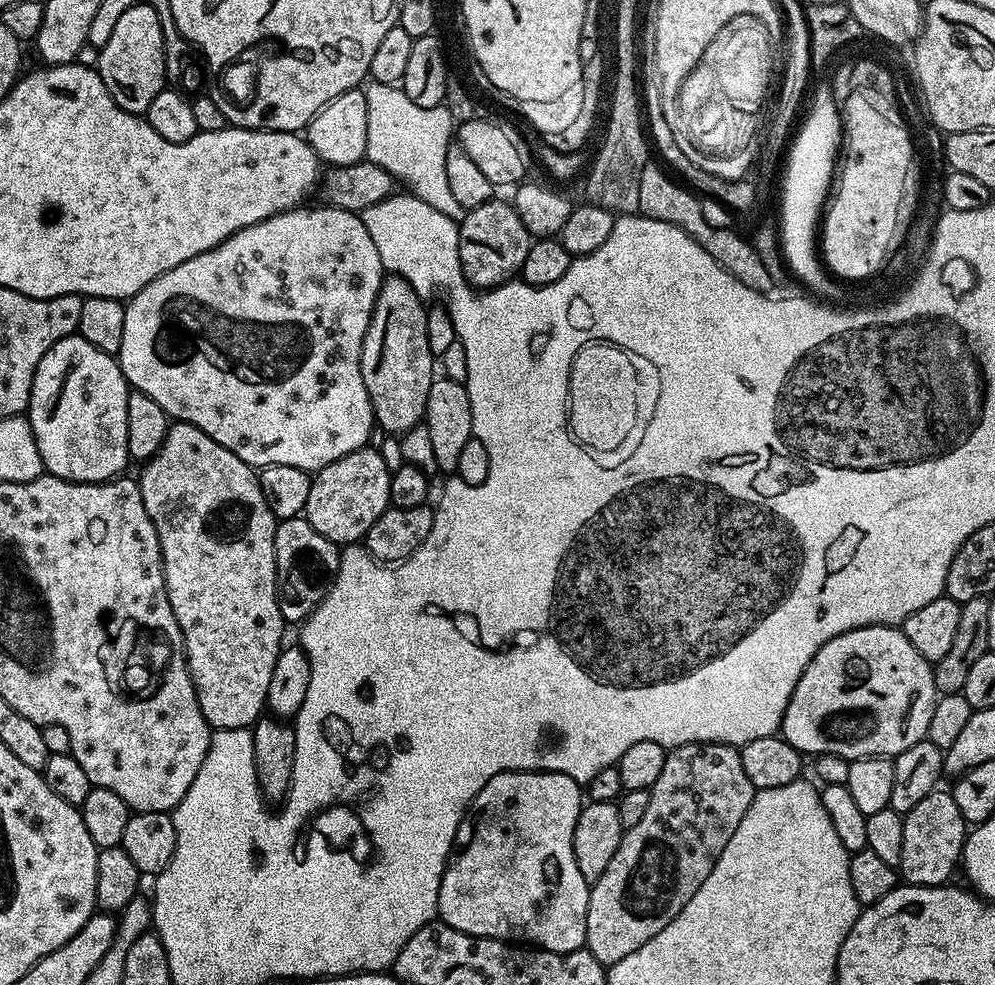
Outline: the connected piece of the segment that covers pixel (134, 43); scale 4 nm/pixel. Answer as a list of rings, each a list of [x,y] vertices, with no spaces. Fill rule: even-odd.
[[[147,2],[130,6],[114,22],[106,46],[99,49],[100,65],[98,71],[110,98],[122,112],[147,113],[150,102],[166,87],[166,57],[164,54],[164,31],[158,14]]]

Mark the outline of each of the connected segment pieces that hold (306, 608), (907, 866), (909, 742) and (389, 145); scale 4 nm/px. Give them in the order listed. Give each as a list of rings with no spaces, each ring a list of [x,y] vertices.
[[[303,515],[277,523],[274,534],[274,558],[276,559],[276,597],[278,610],[289,625],[299,625],[322,602],[330,590],[340,565],[341,549],[332,541],[322,538]]]
[[[932,791],[912,810],[903,815],[902,858],[898,872],[909,884],[921,884],[934,887],[935,884],[948,884],[952,871],[957,871],[964,855],[964,837],[966,822],[958,802],[954,802],[951,791]]]
[[[872,624],[869,628],[838,634],[810,658],[802,678],[798,678],[779,735],[800,753],[809,752],[812,756],[841,756],[844,762],[864,760],[868,756],[895,758],[928,735],[930,714],[934,714],[938,699],[932,670],[933,665],[910,646],[899,627]]]
[[[369,83],[364,88],[366,98],[366,146],[368,147],[367,159],[372,160],[382,170],[386,170],[392,176],[393,181],[405,184],[407,191],[416,196],[422,202],[434,206],[434,210],[442,210],[446,218],[461,221],[464,218],[465,208],[458,206],[450,186],[446,186],[446,154],[454,144],[454,123],[449,110],[444,104],[433,108],[418,106],[410,102],[410,98],[403,87],[394,84]]]

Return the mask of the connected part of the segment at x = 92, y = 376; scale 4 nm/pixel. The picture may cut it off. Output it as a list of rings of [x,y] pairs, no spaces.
[[[79,334],[54,342],[54,346],[42,354],[42,362],[38,362],[26,413],[38,454],[42,454],[45,473],[79,484],[103,484],[119,477],[123,473],[120,471],[130,464],[126,446],[126,398],[129,391],[129,382],[122,374],[119,359],[113,353],[90,346],[90,342]]]

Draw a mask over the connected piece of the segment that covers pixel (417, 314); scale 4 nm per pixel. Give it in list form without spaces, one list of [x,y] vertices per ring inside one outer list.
[[[385,275],[382,286],[374,302],[374,314],[370,318],[370,326],[366,330],[366,338],[362,342],[362,382],[366,382],[366,394],[372,403],[372,415],[375,423],[384,432],[403,434],[409,432],[425,419],[427,395],[434,379],[432,363],[434,357],[430,350],[430,342],[426,342],[426,318],[428,308],[425,301],[415,292],[401,276]]]

